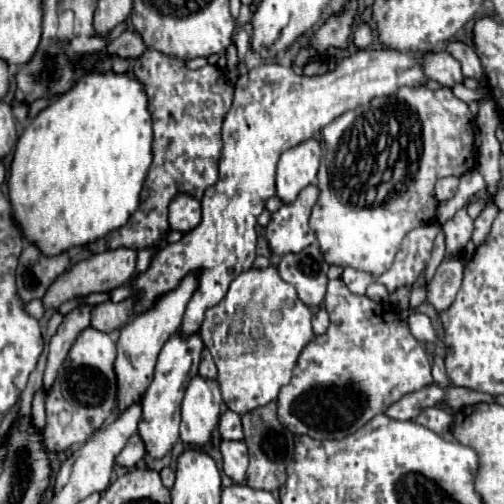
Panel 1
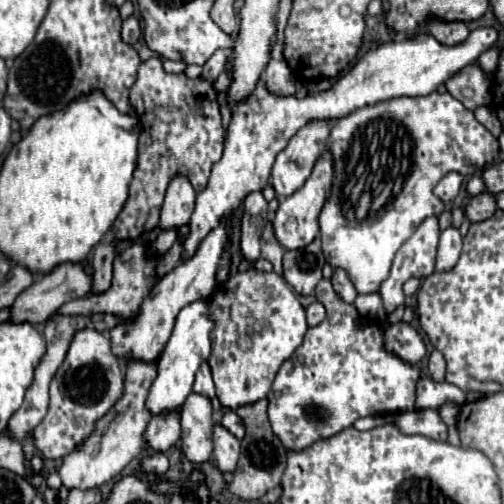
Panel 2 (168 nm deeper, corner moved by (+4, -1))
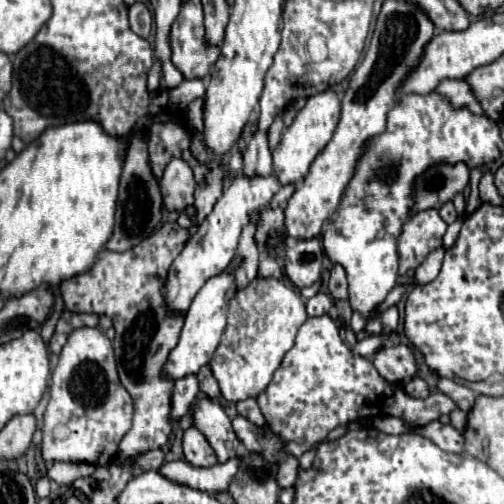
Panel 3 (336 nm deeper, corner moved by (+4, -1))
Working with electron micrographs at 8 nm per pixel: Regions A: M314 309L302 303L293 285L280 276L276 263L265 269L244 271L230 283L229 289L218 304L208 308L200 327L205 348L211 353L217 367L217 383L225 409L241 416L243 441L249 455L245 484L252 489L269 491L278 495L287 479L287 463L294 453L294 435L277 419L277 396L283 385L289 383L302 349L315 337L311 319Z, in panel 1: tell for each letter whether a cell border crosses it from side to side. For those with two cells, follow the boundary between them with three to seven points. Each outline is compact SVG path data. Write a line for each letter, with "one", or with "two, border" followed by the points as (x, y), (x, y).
A: two, border (275, 401), (271, 400), (262, 406), (257, 406), (241, 416)

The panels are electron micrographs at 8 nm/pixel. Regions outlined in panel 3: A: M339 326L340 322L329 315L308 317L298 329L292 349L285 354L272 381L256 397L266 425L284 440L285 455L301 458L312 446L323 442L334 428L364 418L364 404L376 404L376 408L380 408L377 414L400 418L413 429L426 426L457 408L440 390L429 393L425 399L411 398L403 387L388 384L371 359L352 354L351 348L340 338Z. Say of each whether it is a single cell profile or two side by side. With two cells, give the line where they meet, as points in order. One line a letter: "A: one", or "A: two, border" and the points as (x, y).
A: one

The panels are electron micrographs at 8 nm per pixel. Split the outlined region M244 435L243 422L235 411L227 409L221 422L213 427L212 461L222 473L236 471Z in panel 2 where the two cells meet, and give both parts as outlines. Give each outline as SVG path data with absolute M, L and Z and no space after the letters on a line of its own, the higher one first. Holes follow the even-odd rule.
M227 409L226 413L222 417L220 425L223 428L226 428L230 434L233 434L236 438L239 438L240 441L243 440L245 435L245 428L243 426L243 422L239 416L236 415L235 411Z
M220 423L213 427L213 455L212 461L222 473L236 471L241 454L241 441L230 434Z

